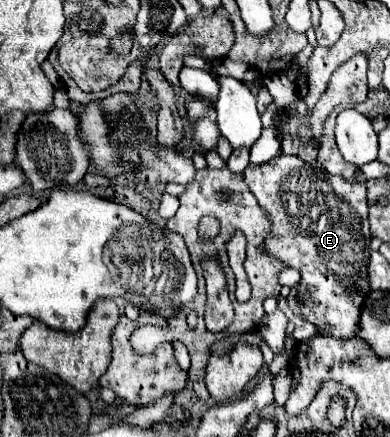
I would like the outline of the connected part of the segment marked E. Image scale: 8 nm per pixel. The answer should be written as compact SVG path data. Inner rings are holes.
M276 156L264 164L250 164L244 170L244 176L262 176L262 184L250 184L252 194L260 206L268 212L270 236L264 240L264 250L270 256L276 256L286 266L300 272L298 282L298 308L304 320L316 326L320 336L352 340L358 336L360 312L366 296L370 294L368 282L368 262L370 262L370 222L368 222L368 200L366 200L366 182L362 180L344 180L326 172L318 164L308 164L298 156Z

